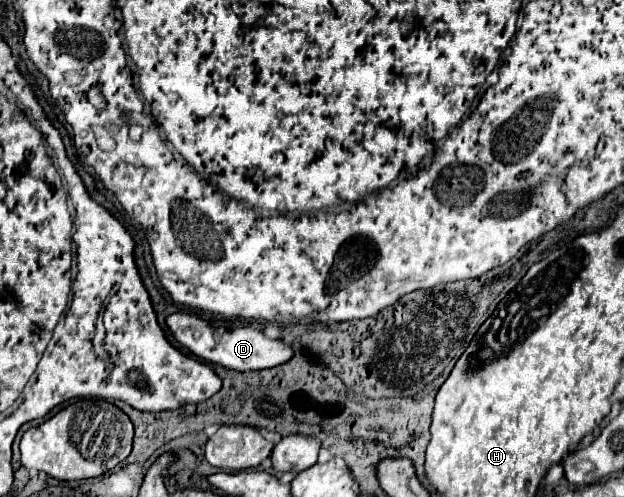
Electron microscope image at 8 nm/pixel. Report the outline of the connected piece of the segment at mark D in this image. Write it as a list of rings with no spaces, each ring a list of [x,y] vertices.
[[[175,312],[171,316],[167,316],[167,326],[173,334],[173,338],[187,348],[195,358],[205,360],[205,362],[213,362],[213,364],[221,364],[229,370],[263,370],[263,368],[271,368],[271,366],[279,366],[283,362],[287,362],[293,356],[291,346],[283,344],[281,340],[271,340],[267,336],[263,336],[263,332],[255,330],[255,328],[217,328],[211,326],[209,322],[201,320],[199,316],[193,316],[189,312]]]

